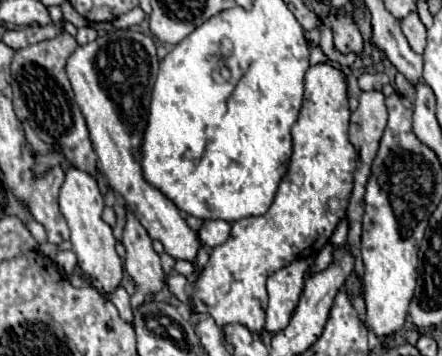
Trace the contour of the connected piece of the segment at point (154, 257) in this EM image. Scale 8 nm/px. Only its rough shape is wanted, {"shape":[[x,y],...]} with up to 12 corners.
{"shape":[[127,213],[125,271],[137,308],[165,285],[159,255],[143,225]]}

